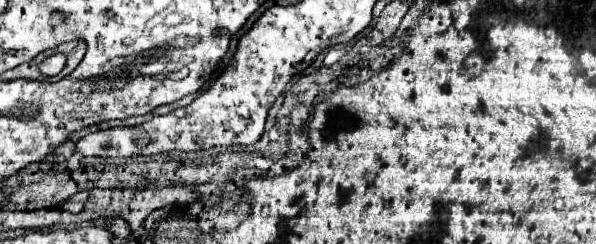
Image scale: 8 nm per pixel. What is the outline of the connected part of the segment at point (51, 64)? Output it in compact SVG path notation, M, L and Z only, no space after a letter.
M51 55L45 61L41 61L41 65L39 65L41 73L47 77L55 77L63 67L65 67L65 55Z

